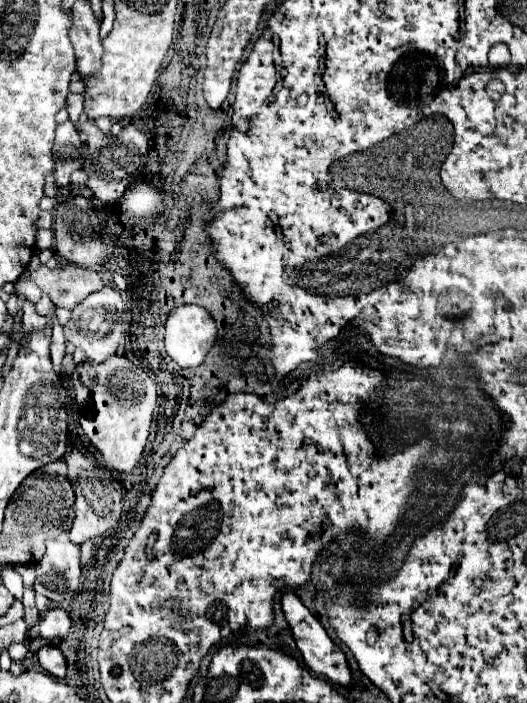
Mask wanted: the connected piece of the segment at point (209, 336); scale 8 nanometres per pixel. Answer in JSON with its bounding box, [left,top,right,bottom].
[165,304,217,368]

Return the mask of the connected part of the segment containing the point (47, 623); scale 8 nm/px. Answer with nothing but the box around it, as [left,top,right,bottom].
[39,608,71,644]

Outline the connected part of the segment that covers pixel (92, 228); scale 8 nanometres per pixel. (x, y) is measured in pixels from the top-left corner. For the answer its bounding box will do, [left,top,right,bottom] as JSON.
[53,196,111,268]

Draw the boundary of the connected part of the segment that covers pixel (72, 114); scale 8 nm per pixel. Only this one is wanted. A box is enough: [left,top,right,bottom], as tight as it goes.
[67,94,83,122]

